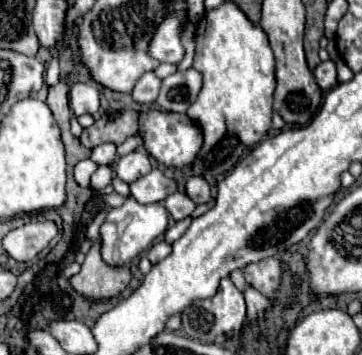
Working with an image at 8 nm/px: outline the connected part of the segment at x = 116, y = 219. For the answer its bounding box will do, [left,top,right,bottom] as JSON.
[100,196,168,266]

